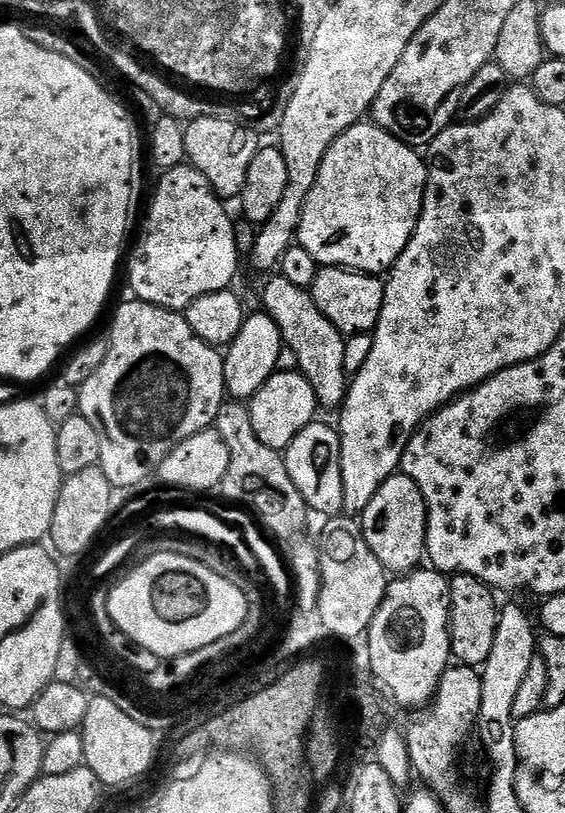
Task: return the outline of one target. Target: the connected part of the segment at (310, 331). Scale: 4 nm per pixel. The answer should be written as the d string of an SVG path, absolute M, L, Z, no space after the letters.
M279 274L273 275L272 278L273 280L264 288L263 311L267 312L270 319L278 326L278 330L284 339L285 349L289 353L292 351L292 356L296 359L295 367L304 375L306 382L310 382L310 386L314 386L317 405L321 409L339 409L344 403L350 383L350 373L344 368L346 366L346 346L344 345L346 338L329 322L326 314L322 314L318 310L318 306L314 302L309 289L302 286L294 286L288 279Z

